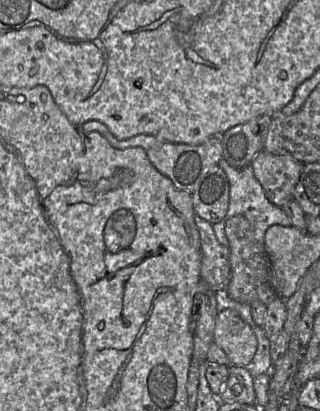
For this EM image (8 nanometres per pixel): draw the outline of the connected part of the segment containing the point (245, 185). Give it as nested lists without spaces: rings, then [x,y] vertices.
[[[223,157],[220,159],[220,167],[223,169],[229,180],[229,207],[226,216],[218,223],[213,224],[213,230],[217,240],[224,246],[229,245],[226,233],[226,222],[235,215],[244,216],[251,224],[255,238],[258,242],[264,243],[264,236],[267,229],[272,225],[292,226],[290,218],[285,211],[271,203],[253,173],[251,165],[244,168],[232,167]]]

